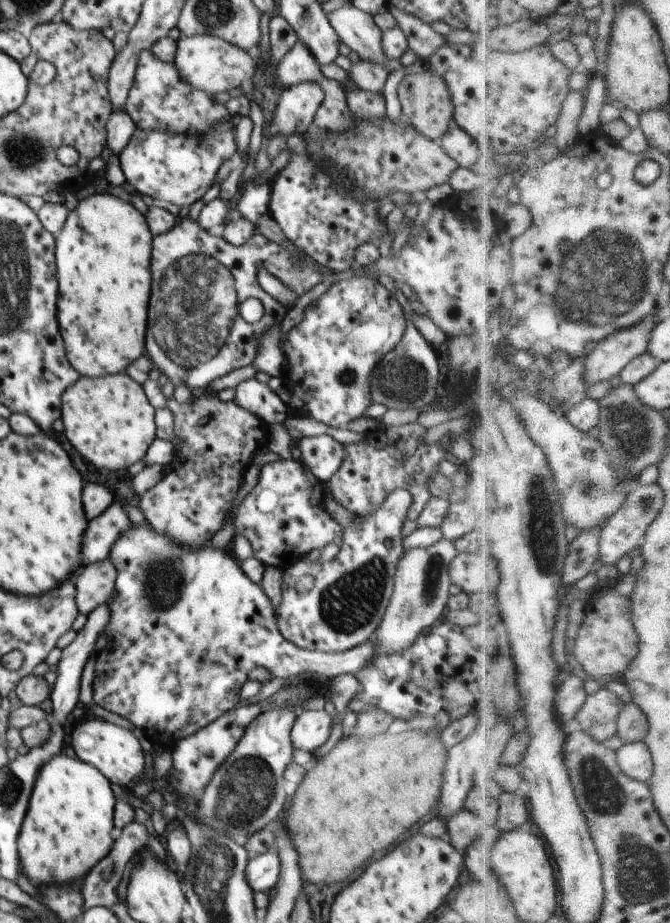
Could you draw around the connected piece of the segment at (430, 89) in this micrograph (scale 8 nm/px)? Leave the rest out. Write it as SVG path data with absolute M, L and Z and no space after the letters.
M428 70L407 74L399 83L397 94L402 107L402 113L410 118L409 124L420 134L426 136L426 138L440 141L440 138L448 132L454 114L452 96L450 96L450 90L448 90L444 78Z

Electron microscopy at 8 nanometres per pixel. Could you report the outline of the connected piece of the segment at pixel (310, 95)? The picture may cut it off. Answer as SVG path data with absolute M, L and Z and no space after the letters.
M302 81L288 86L280 94L274 118L268 116L271 133L288 137L292 134L305 135L323 100L324 90L318 82Z

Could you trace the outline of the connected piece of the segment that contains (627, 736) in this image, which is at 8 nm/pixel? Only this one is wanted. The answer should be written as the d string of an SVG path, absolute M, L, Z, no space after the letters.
M636 702L626 705L619 720L619 736L624 744L645 741L651 731L650 717Z

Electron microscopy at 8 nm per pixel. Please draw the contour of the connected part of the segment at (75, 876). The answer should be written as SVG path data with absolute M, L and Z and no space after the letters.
M62 753L56 754L42 766L34 782L28 812L23 818L17 840L19 865L22 874L31 883L50 886L62 882L78 882L82 885L92 867L110 854L115 843L110 833L114 828L114 806L117 801L110 783L95 766Z

